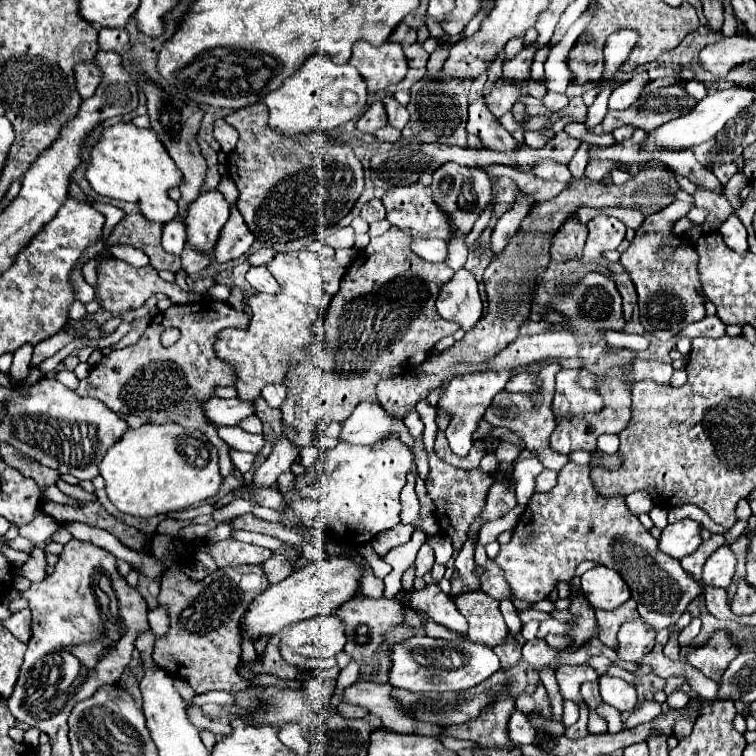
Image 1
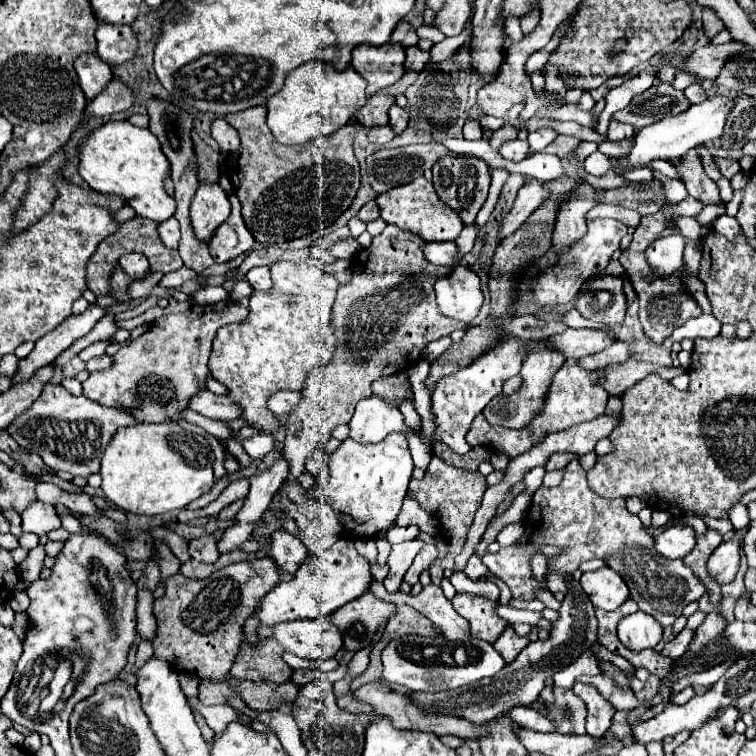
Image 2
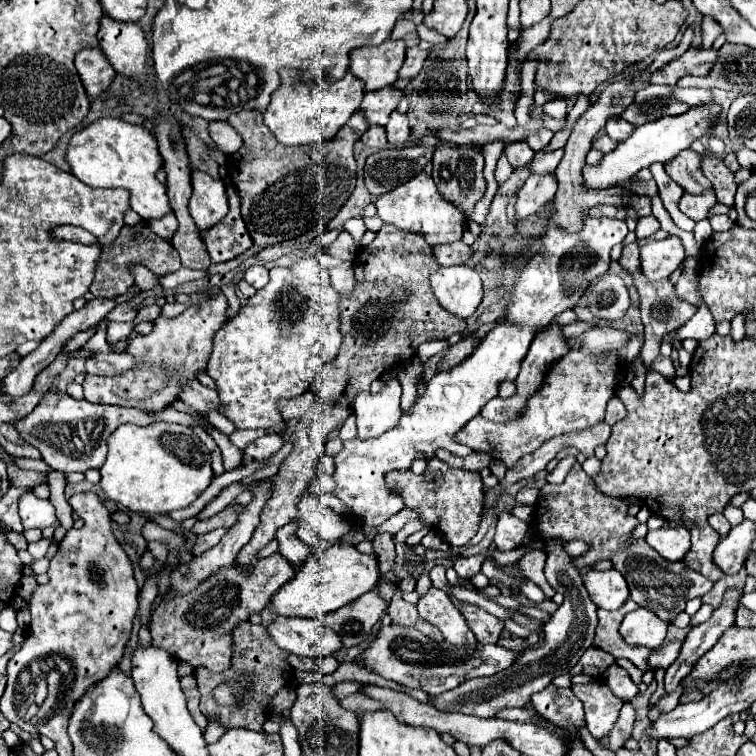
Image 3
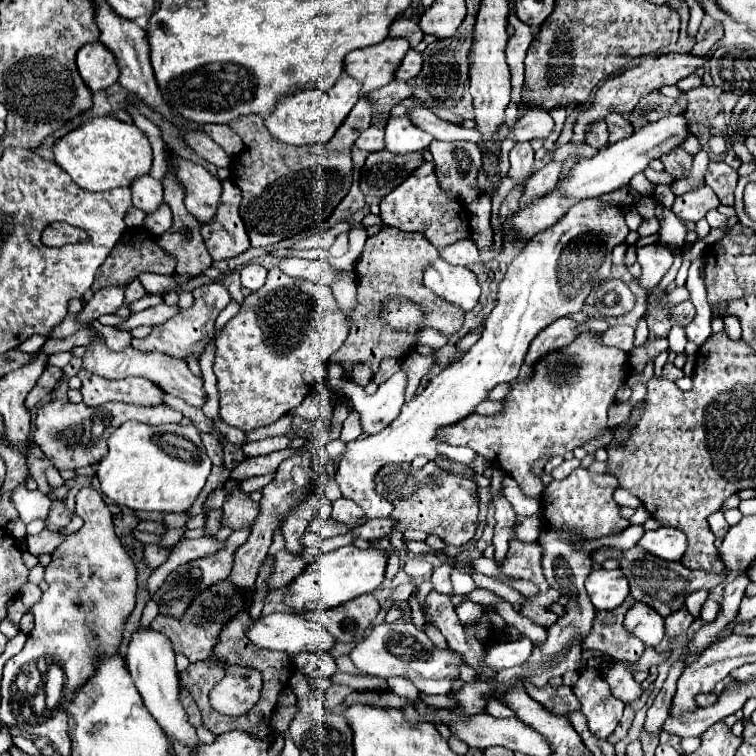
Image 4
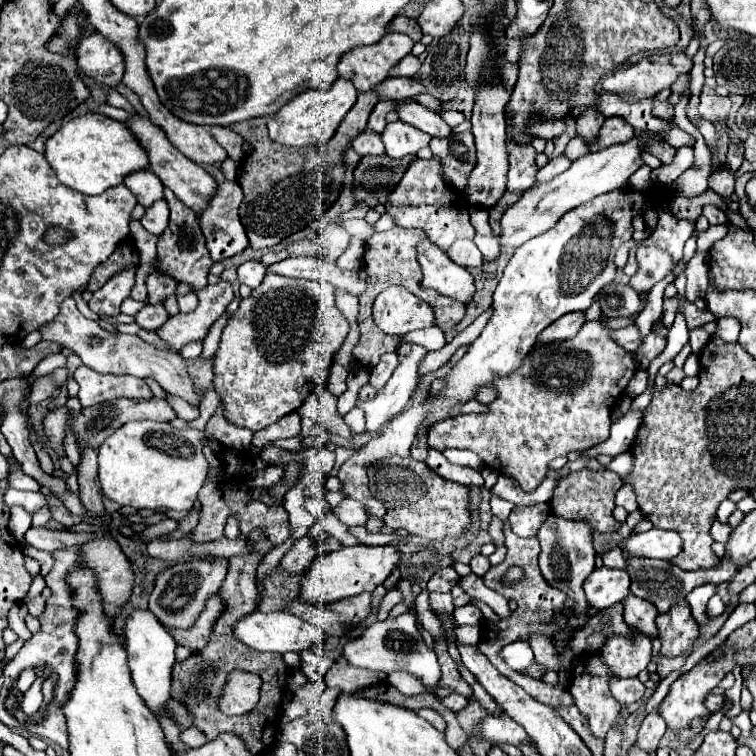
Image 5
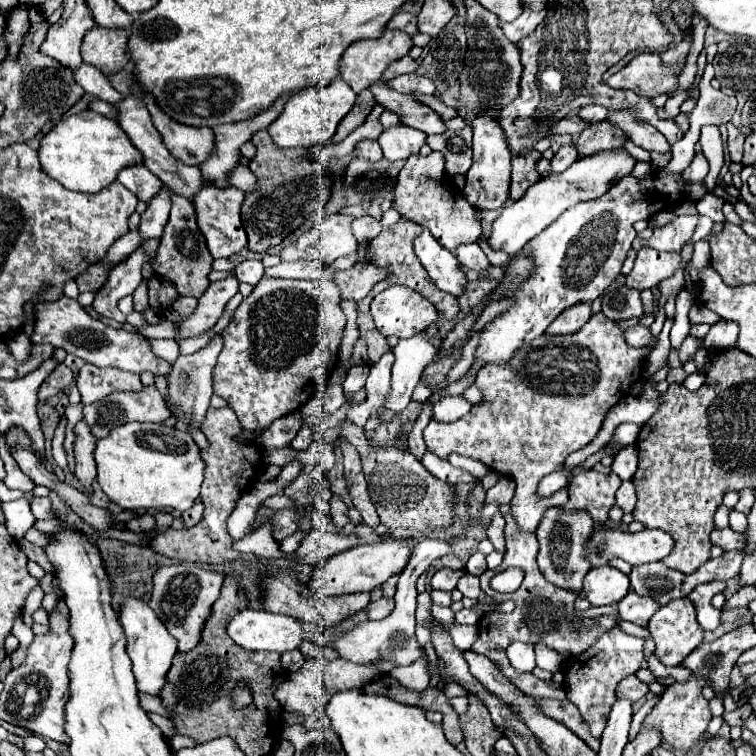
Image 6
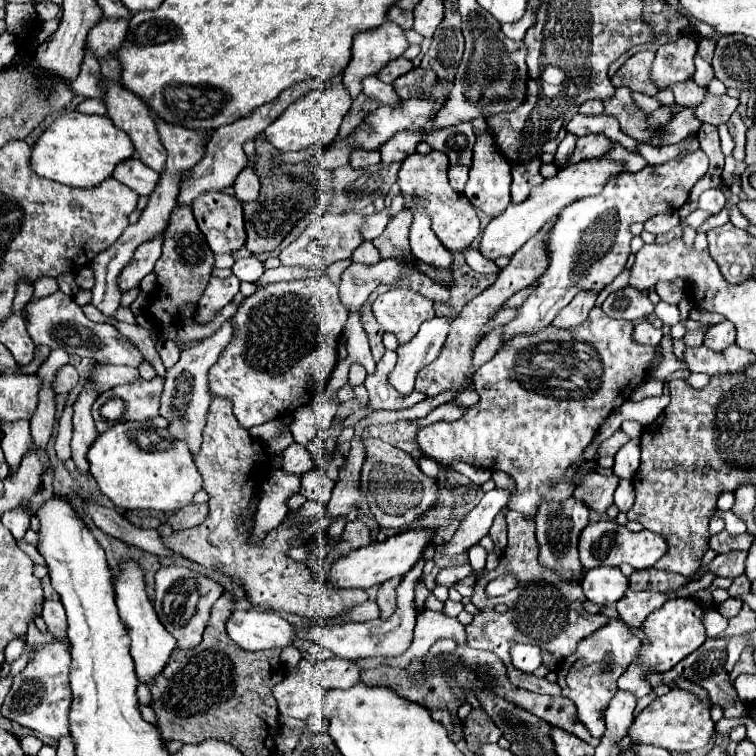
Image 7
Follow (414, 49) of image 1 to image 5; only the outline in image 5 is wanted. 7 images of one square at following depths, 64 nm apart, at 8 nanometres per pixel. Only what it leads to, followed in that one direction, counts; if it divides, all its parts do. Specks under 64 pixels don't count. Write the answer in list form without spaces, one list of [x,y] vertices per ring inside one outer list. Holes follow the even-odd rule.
[[[408,54],[396,66],[392,66],[390,76],[416,76],[418,68],[420,68],[420,60],[416,56]]]

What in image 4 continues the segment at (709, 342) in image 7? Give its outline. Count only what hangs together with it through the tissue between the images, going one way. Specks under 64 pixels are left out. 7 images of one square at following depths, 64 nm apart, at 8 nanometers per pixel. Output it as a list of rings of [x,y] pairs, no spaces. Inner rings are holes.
[[[726,316],[724,318],[724,332],[728,334],[730,340],[740,340],[740,320],[736,316]]]

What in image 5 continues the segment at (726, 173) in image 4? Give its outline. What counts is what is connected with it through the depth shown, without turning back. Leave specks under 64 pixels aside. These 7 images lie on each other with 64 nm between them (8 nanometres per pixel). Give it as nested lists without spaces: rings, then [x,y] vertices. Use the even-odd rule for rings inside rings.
[[[720,168],[714,176],[710,176],[708,184],[710,184],[710,188],[712,188],[714,192],[718,192],[722,198],[730,198],[730,196],[734,194],[734,176],[732,176],[732,172],[728,172],[728,170],[724,170],[724,168]]]

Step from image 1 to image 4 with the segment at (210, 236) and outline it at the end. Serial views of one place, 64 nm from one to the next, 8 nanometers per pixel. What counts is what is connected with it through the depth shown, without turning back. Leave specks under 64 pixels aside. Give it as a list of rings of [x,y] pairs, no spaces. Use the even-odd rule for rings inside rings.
[[[168,150],[166,156],[168,174],[182,186],[186,198],[186,210],[198,218],[198,222],[208,222],[218,208],[218,200],[222,194],[220,180],[214,178],[206,168],[178,156],[176,152]]]

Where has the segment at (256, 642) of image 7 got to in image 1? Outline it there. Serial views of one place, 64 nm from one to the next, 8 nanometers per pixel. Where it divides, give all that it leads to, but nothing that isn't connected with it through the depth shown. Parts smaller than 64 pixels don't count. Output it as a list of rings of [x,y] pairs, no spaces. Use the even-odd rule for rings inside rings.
[[[314,616],[280,632],[280,640],[304,658],[336,656],[344,644],[344,624],[336,616]]]

